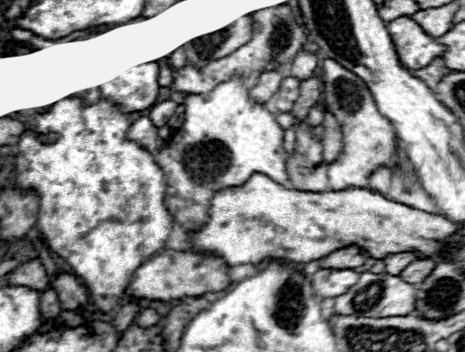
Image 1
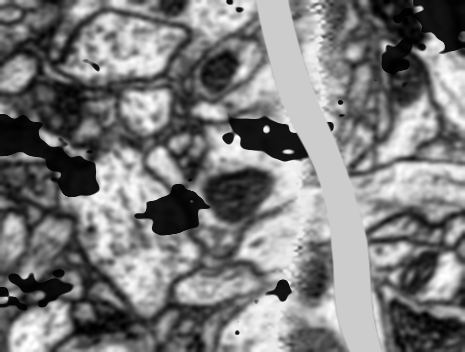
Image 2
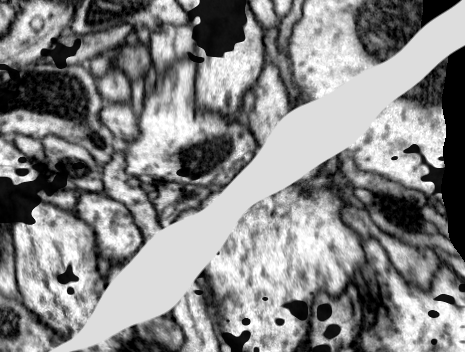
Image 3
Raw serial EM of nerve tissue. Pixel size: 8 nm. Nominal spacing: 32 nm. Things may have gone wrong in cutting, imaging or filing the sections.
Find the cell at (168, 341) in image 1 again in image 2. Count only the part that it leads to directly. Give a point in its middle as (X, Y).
(209, 330)

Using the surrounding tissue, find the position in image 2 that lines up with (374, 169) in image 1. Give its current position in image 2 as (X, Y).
(419, 143)

